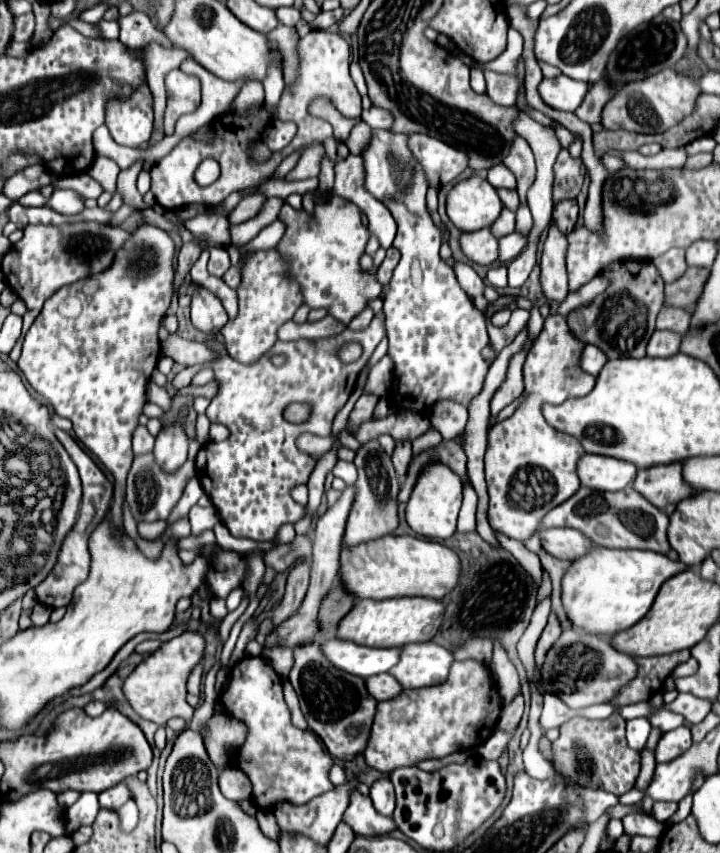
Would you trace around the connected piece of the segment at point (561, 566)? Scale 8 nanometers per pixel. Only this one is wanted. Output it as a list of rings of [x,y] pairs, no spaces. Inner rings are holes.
[[[540,551],[538,555],[540,555],[540,561],[542,561],[542,567],[548,571],[550,579],[552,579],[552,611],[556,611],[556,615],[560,617],[562,627],[568,629],[572,625],[568,623],[568,619],[566,619],[566,615],[562,611],[562,603],[560,603],[560,579],[562,579],[566,567],[570,565],[570,561],[560,561],[560,559],[548,555],[546,551]]]

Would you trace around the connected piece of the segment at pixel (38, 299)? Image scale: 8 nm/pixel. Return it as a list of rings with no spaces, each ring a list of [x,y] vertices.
[[[76,223],[76,225],[58,225],[58,227],[28,225],[24,229],[24,237],[18,243],[14,243],[12,249],[6,253],[6,257],[2,259],[2,271],[6,275],[8,285],[18,297],[26,301],[28,307],[22,317],[22,334],[14,349],[10,351],[12,361],[18,361],[26,331],[38,317],[44,301],[60,287],[108,269],[110,263],[114,261],[116,249],[122,247],[128,237],[130,233],[124,229],[98,225],[98,223]]]

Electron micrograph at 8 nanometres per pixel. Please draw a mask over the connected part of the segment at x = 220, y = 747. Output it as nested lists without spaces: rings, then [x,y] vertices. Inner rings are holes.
[[[220,713],[212,715],[206,727],[204,743],[206,743],[212,763],[218,769],[224,769],[231,759],[228,747],[230,745],[242,747],[242,741],[246,741],[246,725],[242,725],[242,721],[230,715],[220,715]]]

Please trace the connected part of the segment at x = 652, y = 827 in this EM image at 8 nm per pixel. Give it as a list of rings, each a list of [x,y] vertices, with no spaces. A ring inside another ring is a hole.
[[[626,815],[622,817],[622,825],[624,825],[624,833],[626,835],[648,835],[648,837],[660,837],[664,831],[664,825],[648,815]]]

